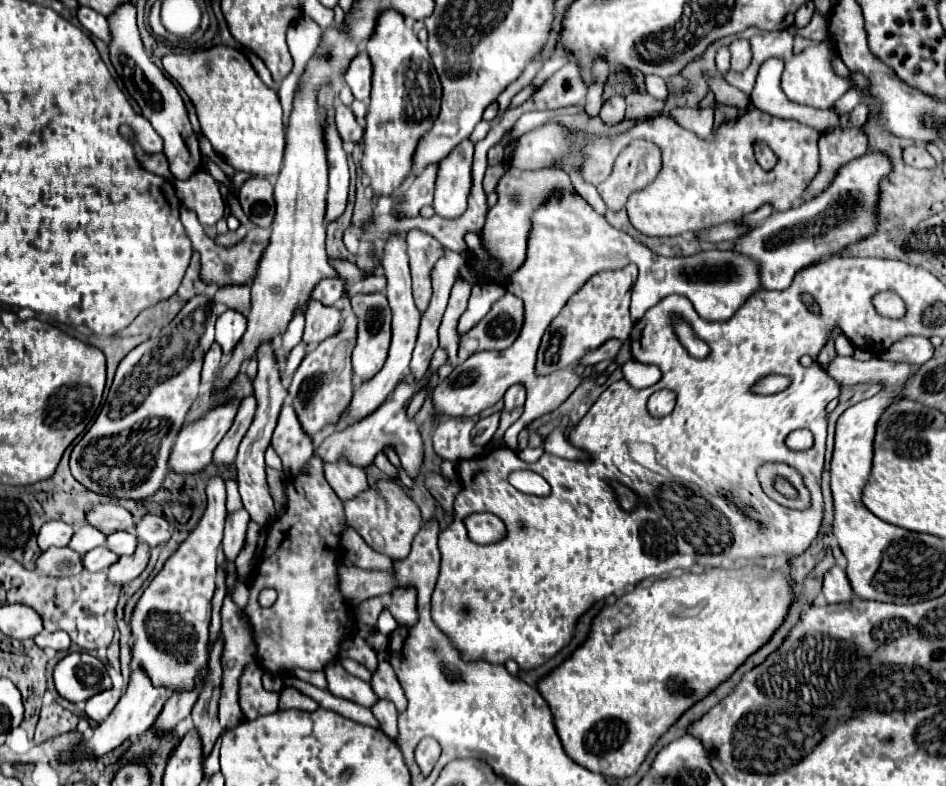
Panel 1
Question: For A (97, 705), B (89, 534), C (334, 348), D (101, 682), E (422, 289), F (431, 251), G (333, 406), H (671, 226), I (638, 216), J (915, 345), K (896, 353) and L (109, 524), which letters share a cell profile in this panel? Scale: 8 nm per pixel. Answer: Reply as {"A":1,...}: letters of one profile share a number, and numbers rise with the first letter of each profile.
{"A":1,"B":2,"C":3,"D":4,"E":5,"F":5,"G":3,"H":6,"I":6,"J":7,"K":7,"L":8}

